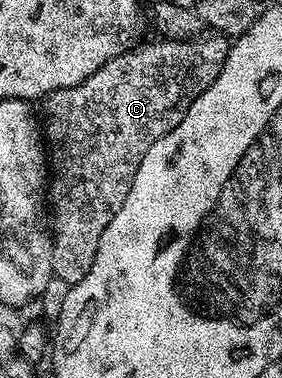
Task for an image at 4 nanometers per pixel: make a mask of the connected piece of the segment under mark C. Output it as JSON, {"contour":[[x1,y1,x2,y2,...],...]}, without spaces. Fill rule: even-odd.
{"contour":[[210,33,205,37,188,40,172,40,162,37,157,41,159,43,143,42,130,51,120,53,120,57,112,57,112,61,108,61,100,69,96,69,96,73,92,73,92,77,80,81,80,85,56,89,41,100,40,119,44,124,44,143,48,148,48,211,51,216,54,214,50,240,52,269,54,276,63,278,71,285,84,281,84,277,88,277,88,269,92,269,92,261,96,261,96,245,100,245,100,237,104,233,108,221,112,221,112,217,116,217,120,205,124,205,124,197,128,197,128,189,132,189,132,181,136,177,136,169,140,165,144,153,148,153,148,149,152,149,152,145,156,145,156,141,160,141,160,137,164,137,172,129,176,129,176,125,180,125,184,113,188,113,192,101,196,101,196,97,200,97,200,93,204,93,204,89,208,89,208,85,212,85,212,81,216,81,216,77,220,77,220,69,224,69,224,61,228,57,231,44,231,40,221,33]]}

